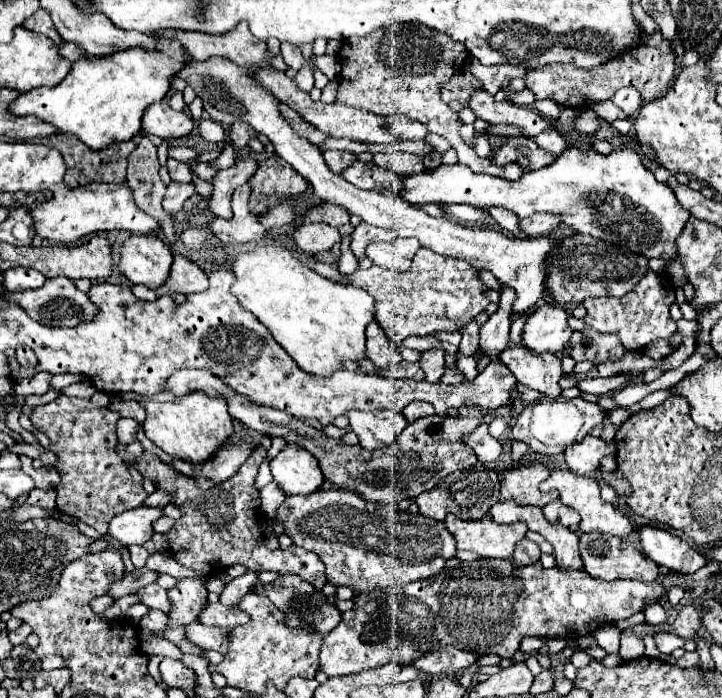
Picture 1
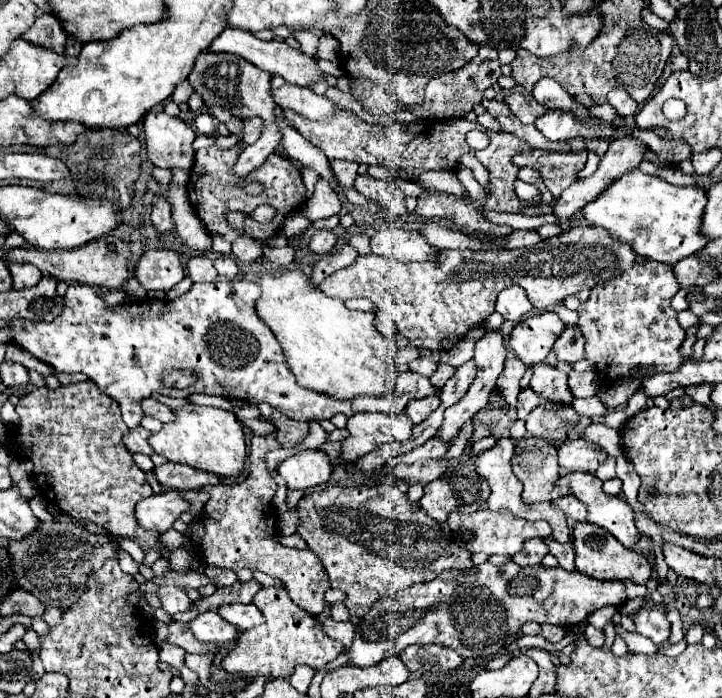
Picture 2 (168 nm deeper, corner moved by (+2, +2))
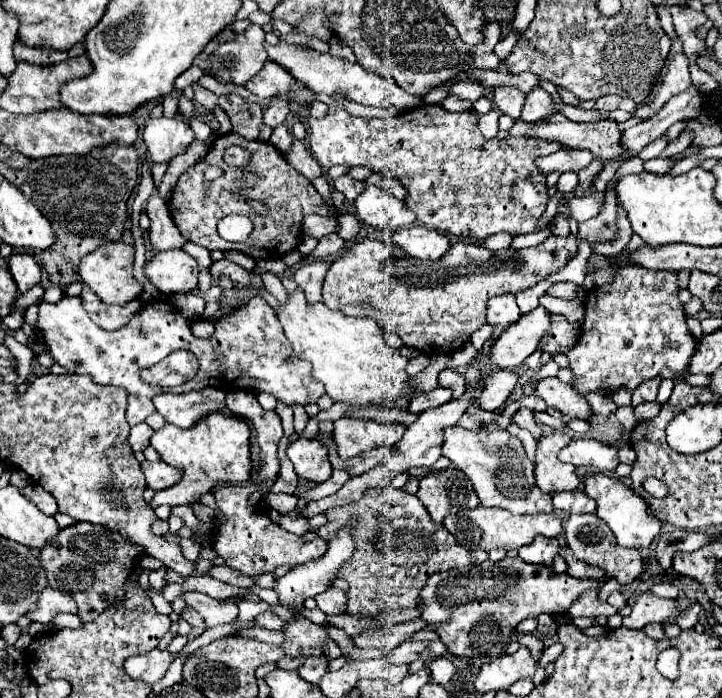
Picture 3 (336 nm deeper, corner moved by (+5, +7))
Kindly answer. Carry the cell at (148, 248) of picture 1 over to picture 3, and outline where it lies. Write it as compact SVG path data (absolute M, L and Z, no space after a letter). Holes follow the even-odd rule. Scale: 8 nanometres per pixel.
M183 250L159 252L145 266L145 276L165 294L191 292L199 286L197 274L197 262Z

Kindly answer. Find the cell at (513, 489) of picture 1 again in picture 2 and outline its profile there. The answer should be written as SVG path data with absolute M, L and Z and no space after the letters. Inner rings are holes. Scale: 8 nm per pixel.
M524 437L516 443L512 455L512 471L524 485L524 503L554 501L566 495L568 489L556 487L558 481L558 457L556 447L538 437Z

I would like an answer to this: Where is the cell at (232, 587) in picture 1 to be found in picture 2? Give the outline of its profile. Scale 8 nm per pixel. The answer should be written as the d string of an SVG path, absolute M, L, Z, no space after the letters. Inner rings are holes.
M212 609L208 613L200 613L196 619L190 621L190 629L198 641L218 645L218 655L212 661L216 665L220 665L220 661L230 653L228 643L238 639L236 627L230 621L222 619L218 609Z

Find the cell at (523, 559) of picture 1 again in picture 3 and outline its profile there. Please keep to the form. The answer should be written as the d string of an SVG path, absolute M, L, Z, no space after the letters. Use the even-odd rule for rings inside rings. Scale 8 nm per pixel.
M537 536L533 540L533 544L525 546L525 548L519 548L519 556L525 560L525 562L531 562L531 564L545 564L547 568L553 566L553 560L559 552L559 544L555 538L545 538L545 536Z

